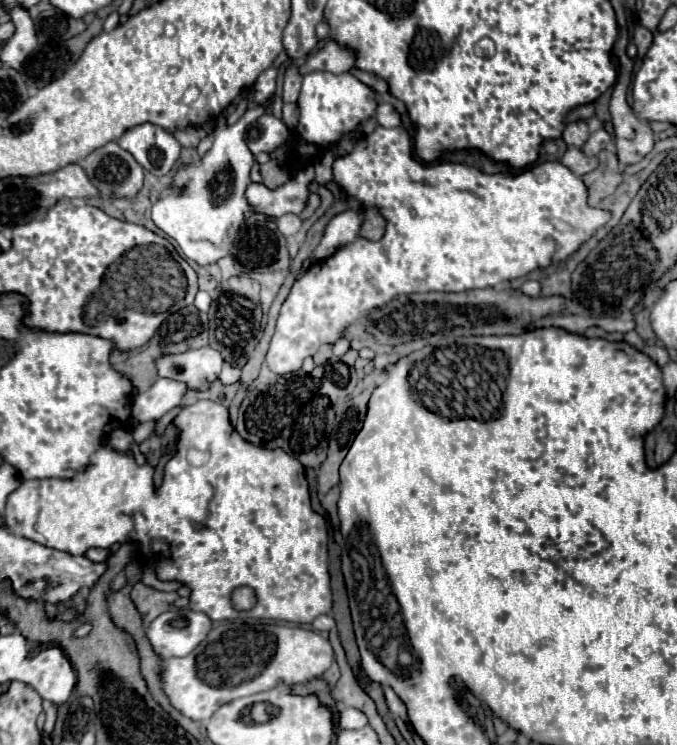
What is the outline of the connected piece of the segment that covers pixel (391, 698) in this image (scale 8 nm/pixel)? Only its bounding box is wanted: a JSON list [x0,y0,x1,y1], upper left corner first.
[385,687,407,719]

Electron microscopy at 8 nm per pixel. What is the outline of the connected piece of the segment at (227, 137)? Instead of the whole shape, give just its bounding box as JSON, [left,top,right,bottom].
[153,105,265,265]

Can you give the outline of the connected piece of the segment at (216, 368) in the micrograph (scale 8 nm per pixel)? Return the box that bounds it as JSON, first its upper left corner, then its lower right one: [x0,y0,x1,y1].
[157,347,223,391]

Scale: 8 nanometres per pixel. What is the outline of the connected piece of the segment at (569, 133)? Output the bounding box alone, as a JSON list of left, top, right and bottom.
[563,121,589,147]

